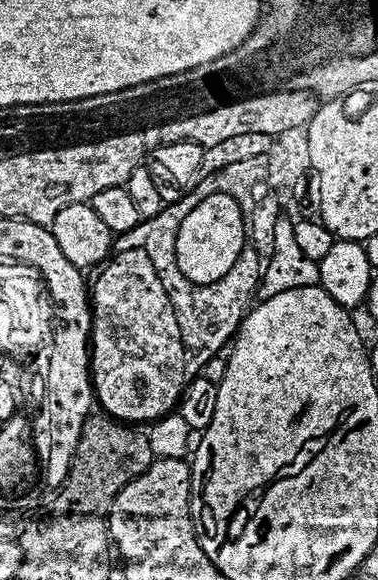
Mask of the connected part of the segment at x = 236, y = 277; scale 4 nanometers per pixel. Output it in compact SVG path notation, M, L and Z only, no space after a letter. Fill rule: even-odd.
M245 247L237 263L233 263L233 267L229 267L229 271L225 271L225 275L213 283L198 285L191 281L187 285L178 285L172 280L169 286L171 302L181 327L181 339L184 350L189 354L190 364L192 361L195 367L203 366L210 357L222 350L219 348L223 344L226 346L238 333L239 325L256 296L260 276L261 258L258 251L254 247Z

